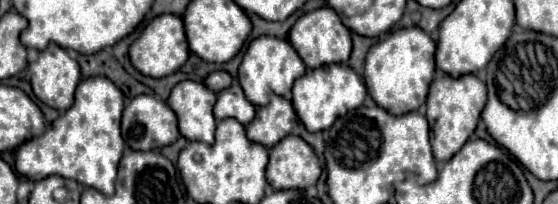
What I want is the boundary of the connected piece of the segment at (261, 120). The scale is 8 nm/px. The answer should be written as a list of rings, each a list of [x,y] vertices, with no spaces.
[[[272,96],[268,106],[256,110],[254,120],[246,126],[246,136],[252,142],[272,148],[284,136],[290,134],[294,122],[296,122],[296,112],[292,104],[282,96]]]

